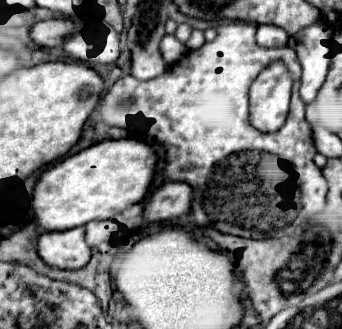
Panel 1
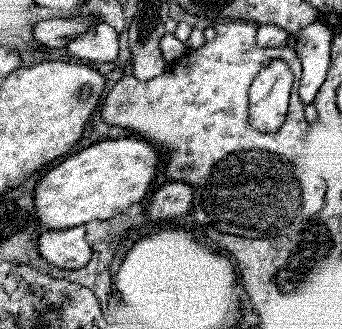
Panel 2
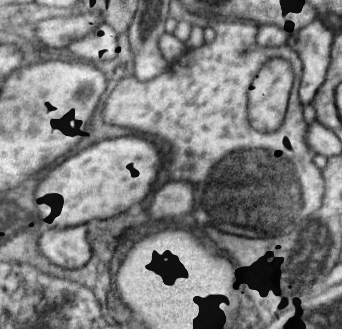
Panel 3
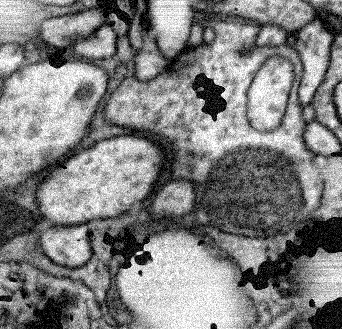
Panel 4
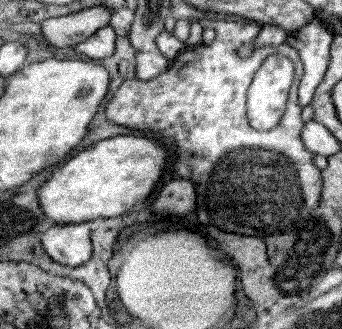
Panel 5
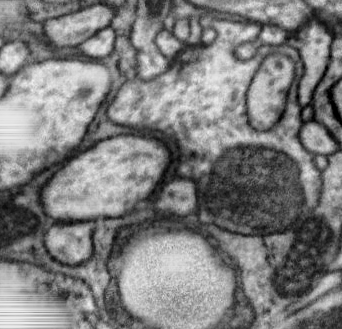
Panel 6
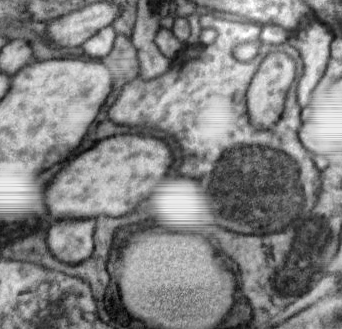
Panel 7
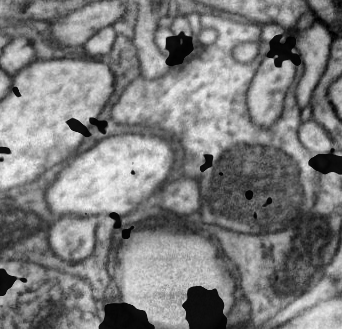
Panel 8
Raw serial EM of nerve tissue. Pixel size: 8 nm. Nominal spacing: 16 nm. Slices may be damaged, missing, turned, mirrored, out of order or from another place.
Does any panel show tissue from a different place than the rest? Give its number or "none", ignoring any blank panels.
none

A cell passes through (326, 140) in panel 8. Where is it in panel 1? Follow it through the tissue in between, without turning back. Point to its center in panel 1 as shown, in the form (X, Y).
(327, 143)

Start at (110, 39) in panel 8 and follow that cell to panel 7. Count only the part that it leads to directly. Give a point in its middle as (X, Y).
(98, 47)

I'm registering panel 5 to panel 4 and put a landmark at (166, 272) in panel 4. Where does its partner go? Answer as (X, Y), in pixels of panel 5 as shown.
(166, 272)

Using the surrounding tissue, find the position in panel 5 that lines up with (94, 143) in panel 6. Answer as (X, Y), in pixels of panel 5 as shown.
(94, 143)

